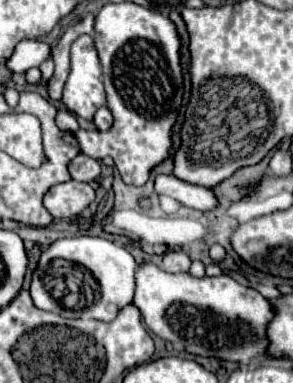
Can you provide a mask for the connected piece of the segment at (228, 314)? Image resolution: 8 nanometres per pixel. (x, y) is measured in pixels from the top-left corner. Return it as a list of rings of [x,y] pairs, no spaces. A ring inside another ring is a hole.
[[[144,262],[136,270],[136,294],[134,294],[134,306],[142,312],[142,318],[146,326],[160,336],[166,342],[172,342],[176,348],[184,348],[190,354],[200,356],[214,356],[230,362],[244,362],[244,364],[256,364],[260,360],[266,360],[266,324],[272,320],[272,308],[268,300],[242,284],[238,284],[234,278],[222,274],[216,278],[194,278],[190,274],[168,274],[160,270],[156,264]]]

